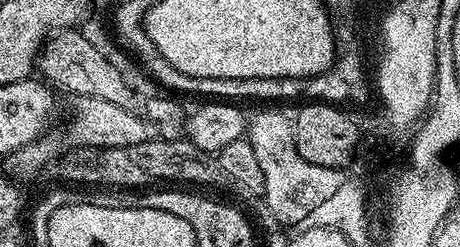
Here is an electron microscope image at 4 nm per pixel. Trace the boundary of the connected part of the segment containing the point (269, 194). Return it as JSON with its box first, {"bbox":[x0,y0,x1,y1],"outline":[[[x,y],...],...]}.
{"bbox":[246,111,346,225],"outline":[[[260,111],[246,123],[246,137],[250,145],[254,145],[258,165],[262,165],[262,177],[266,180],[263,202],[268,202],[273,217],[285,225],[302,221],[302,217],[318,209],[318,205],[333,199],[346,182],[343,170],[326,165],[310,165],[310,161],[298,153],[292,124],[293,120],[289,116],[287,119],[280,111]]]}

